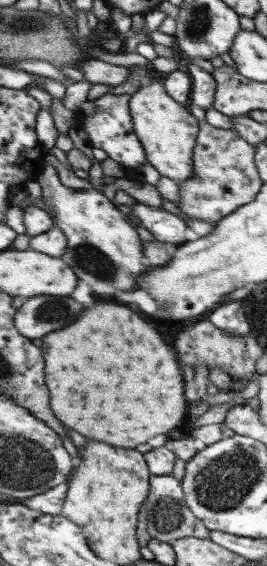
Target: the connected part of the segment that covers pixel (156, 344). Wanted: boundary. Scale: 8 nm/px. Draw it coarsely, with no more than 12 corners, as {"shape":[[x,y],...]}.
{"shape":[[95,300],[41,340],[53,412],[135,448],[183,422],[175,354]]}

